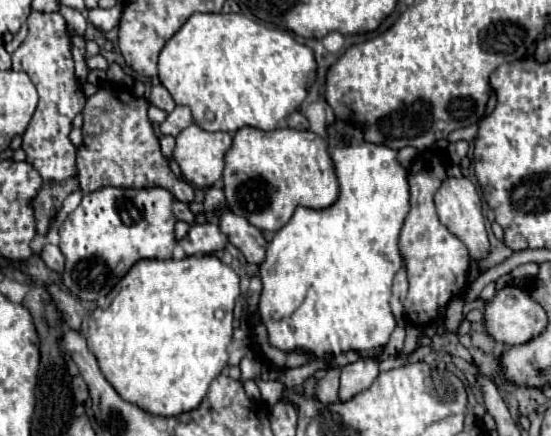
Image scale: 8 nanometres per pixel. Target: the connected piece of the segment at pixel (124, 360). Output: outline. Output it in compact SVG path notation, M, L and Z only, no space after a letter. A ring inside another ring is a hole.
M187 256L183 260L139 260L111 290L103 308L89 318L89 350L95 354L103 376L117 394L139 408L177 416L201 404L209 384L227 364L227 344L234 330L233 310L241 294L240 278L217 256Z

